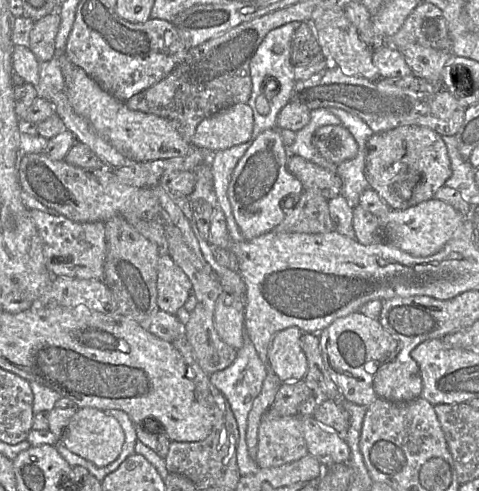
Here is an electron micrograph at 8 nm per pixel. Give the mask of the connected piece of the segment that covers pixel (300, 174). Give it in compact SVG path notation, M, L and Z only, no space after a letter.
M298 155L289 156L287 168L304 189L317 189L327 201L341 194L342 181L335 169L321 167Z

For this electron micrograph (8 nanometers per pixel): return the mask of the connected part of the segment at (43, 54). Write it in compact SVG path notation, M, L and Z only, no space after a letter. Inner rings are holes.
M59 9L35 22L28 48L40 63L47 62L55 56L55 38L59 25Z

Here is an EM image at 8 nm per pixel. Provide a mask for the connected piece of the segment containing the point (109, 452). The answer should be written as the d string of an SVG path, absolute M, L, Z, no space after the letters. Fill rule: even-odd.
M91 407L77 408L60 438L60 443L67 449L98 467L107 466L115 461L124 442L125 433L119 422L109 413Z

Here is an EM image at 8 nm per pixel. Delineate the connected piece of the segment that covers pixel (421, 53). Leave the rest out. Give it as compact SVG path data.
M418 44L399 50L412 73L433 83L441 83L442 70L451 57L451 51L436 51Z

